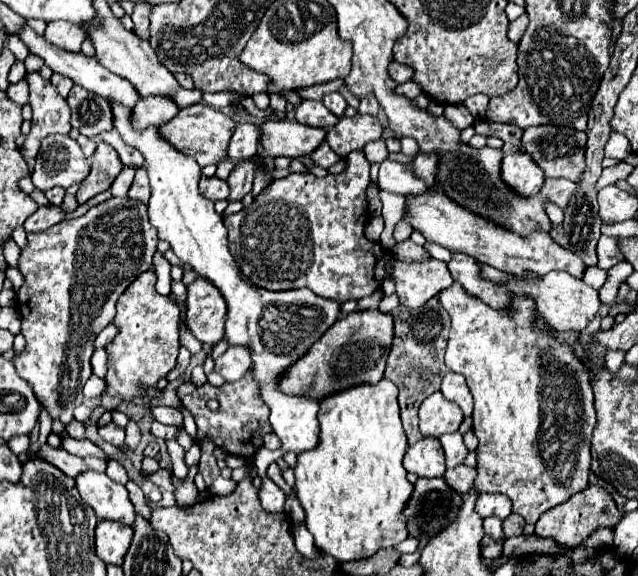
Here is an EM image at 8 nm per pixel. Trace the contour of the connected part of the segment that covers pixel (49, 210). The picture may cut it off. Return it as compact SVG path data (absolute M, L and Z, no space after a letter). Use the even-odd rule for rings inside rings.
M39 206L33 216L23 224L27 232L41 232L41 230L47 230L51 228L53 224L59 224L63 220L69 220L69 218L75 218L75 216L81 216L85 212L83 206L79 206L73 214L67 214L63 212L59 206Z

